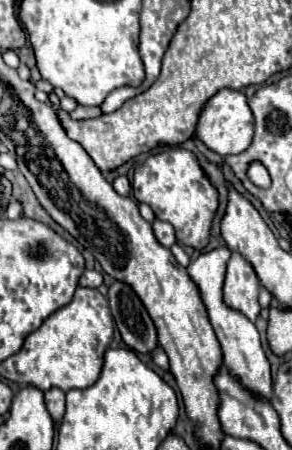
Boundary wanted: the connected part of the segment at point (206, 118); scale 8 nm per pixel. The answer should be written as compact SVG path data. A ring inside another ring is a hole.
M220 89L202 107L198 125L196 125L196 137L220 157L244 153L244 149L248 149L248 145L252 143L252 135L254 135L254 117L244 93L232 91L232 89Z

